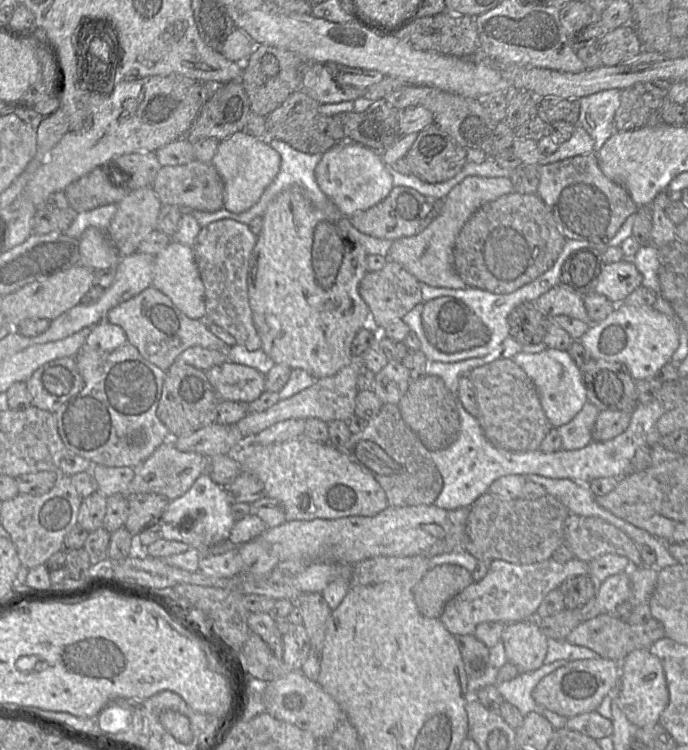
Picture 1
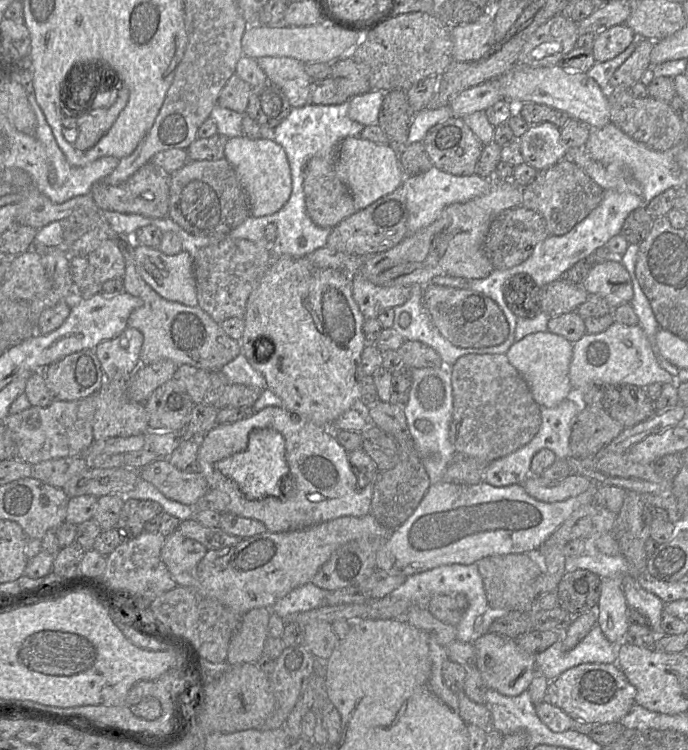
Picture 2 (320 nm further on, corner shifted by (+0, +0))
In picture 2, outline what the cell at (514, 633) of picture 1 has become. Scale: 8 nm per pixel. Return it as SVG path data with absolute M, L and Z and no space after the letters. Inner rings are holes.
M487 633L473 642L476 651L476 668L487 689L492 689L503 696L518 696L528 690L535 674L534 655L520 649L514 639L495 633Z

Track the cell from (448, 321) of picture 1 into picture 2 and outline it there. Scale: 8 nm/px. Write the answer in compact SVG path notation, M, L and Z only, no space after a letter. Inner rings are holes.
M431 284L424 292L423 304L433 325L455 346L492 347L504 343L508 338L510 327L503 310L493 299L481 292Z

